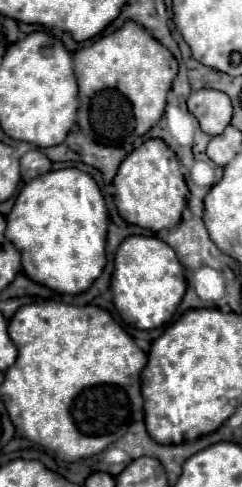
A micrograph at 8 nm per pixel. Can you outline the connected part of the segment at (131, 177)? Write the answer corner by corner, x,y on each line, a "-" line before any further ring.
146,140
140,148
128,154
118,168
114,188
116,188
114,202
118,214
126,222
146,228
150,232
174,228
182,218
182,210
186,208
188,186
184,182
180,160
166,146
164,140

